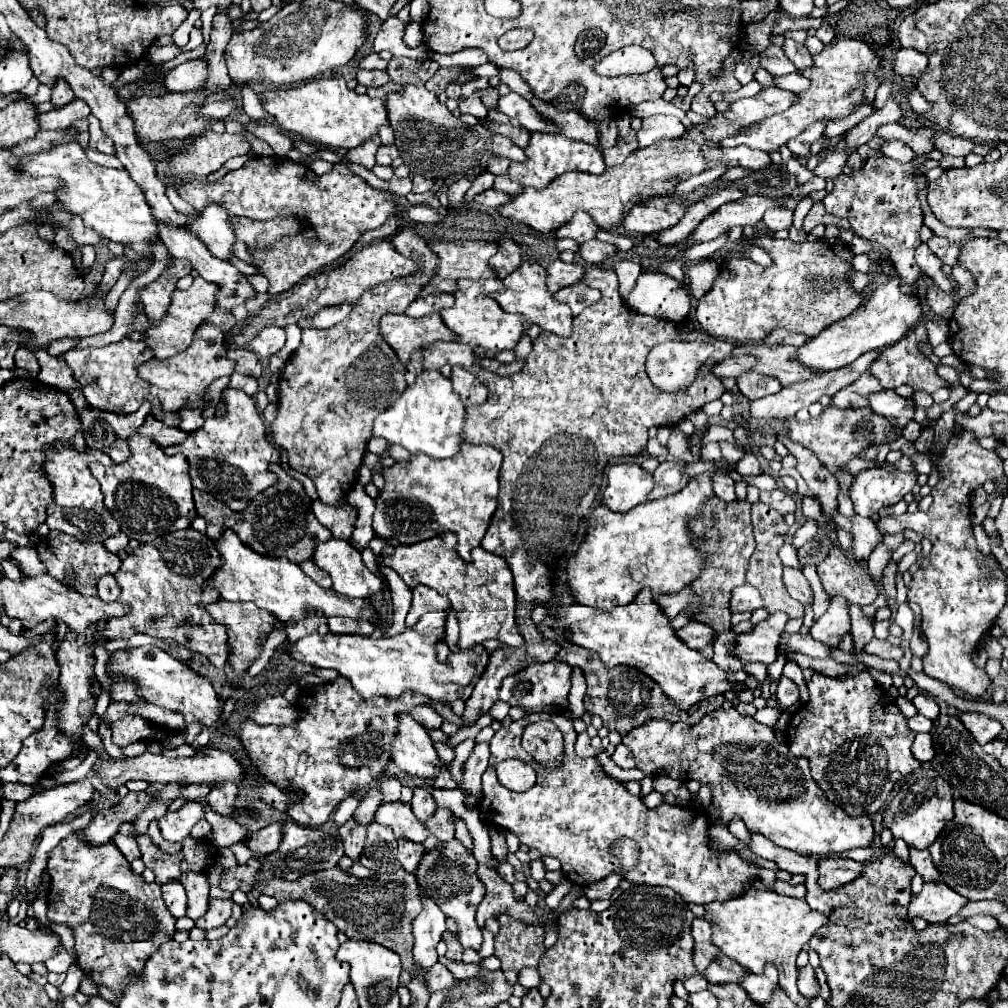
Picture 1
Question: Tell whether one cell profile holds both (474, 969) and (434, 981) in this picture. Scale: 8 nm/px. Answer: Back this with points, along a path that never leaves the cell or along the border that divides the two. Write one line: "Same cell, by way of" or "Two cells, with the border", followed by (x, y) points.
Two cells, with the border (438, 961), (439, 963), (443, 964), (445, 968), (447, 968), (448, 973), (453, 974), (453, 976), (456, 978), (456, 982)

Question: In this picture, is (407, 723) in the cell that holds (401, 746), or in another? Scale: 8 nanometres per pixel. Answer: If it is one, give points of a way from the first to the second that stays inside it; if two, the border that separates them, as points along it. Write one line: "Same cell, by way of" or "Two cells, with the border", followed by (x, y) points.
Same cell, by way of (408, 735)

